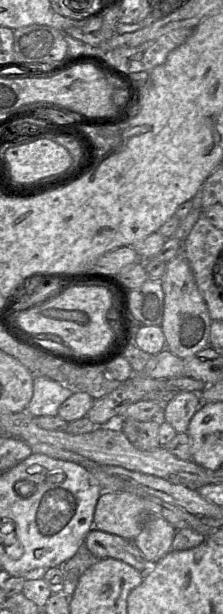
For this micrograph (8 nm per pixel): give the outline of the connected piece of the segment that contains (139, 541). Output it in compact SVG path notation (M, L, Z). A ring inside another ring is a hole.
M149 516L134 544L145 558L156 563L171 550L176 529L162 517Z

